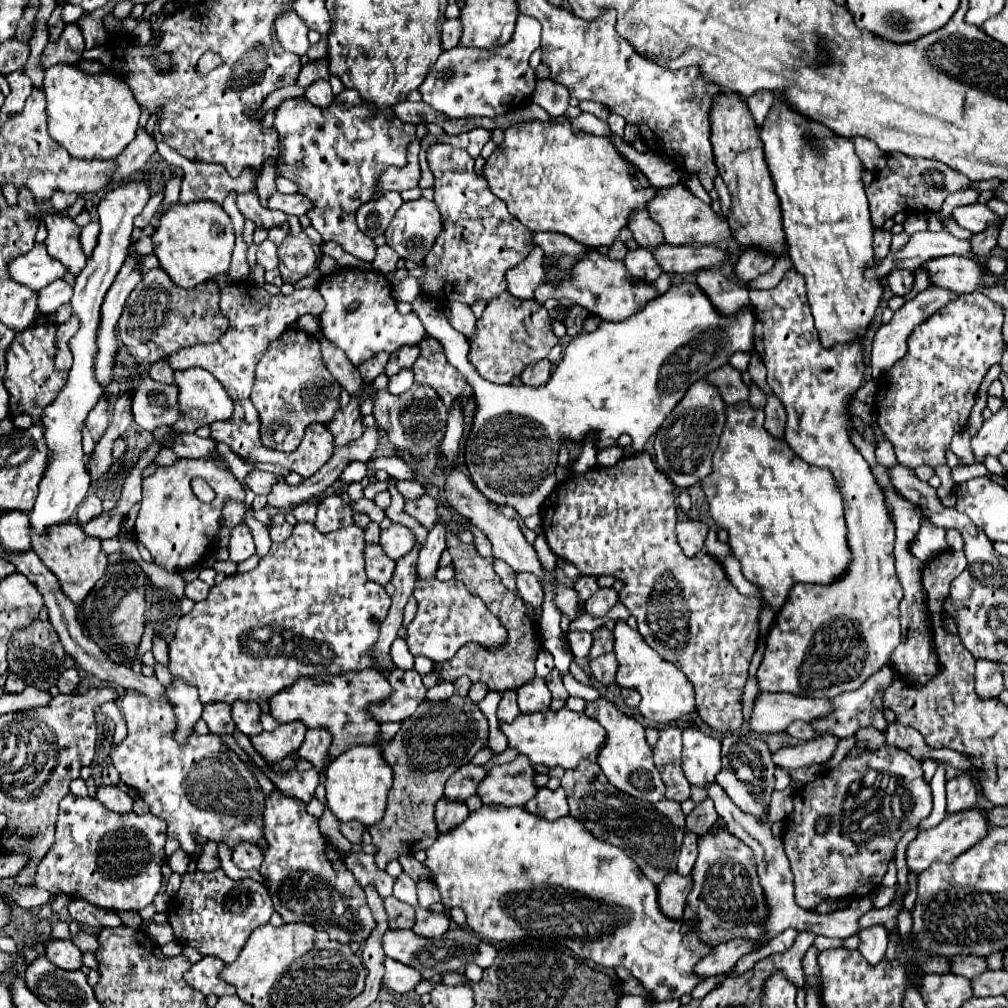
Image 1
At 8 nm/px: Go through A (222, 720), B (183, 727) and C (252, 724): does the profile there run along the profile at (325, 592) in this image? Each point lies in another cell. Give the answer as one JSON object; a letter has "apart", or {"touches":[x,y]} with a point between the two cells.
{"A":{"touches":[218,702]},"B":{"touches":[192,687]},"C":{"touches":[244,701]}}

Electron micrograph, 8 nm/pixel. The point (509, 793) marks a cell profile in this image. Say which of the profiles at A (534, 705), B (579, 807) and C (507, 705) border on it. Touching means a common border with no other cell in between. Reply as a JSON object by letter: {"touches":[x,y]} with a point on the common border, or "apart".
{"A":"apart","B":"apart","C":"apart"}

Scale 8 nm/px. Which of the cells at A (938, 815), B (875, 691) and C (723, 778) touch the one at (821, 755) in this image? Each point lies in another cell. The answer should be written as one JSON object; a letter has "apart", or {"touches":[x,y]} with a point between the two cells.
{"A":"apart","B":{"touches":[831,735]},"C":{"touches":[773,761]}}

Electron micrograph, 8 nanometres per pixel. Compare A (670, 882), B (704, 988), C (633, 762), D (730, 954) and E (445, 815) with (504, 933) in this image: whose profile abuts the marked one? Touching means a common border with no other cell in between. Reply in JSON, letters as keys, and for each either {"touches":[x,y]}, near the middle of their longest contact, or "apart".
{"A":{"touches":[660,910]},"B":{"touches":[695,986]},"C":"apart","D":{"touches":[697,962]},"E":{"touches":[456,826]}}

